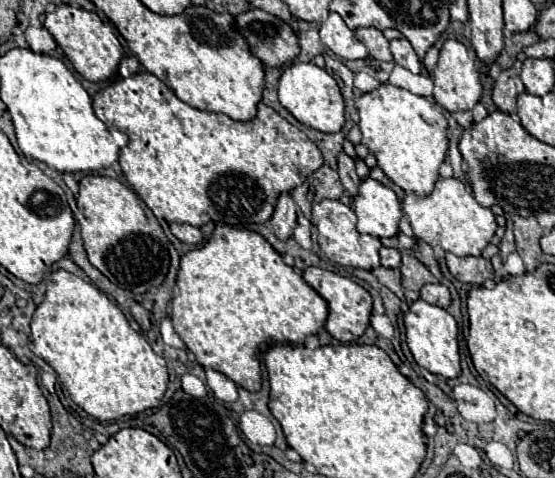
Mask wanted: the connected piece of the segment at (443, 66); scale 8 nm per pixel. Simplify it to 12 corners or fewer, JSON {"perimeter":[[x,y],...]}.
{"perimeter":[[442,44],[432,80],[448,112],[472,110],[480,74],[466,46]]}

